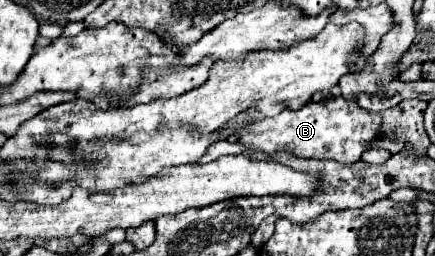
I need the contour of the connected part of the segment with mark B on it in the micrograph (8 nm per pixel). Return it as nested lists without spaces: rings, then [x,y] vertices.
[[[329,97],[319,103],[309,101],[297,111],[285,109],[277,117],[267,117],[267,119],[259,119],[257,113],[243,113],[241,117],[237,117],[237,121],[233,121],[233,125],[237,125],[237,135],[241,139],[239,143],[245,145],[247,149],[261,149],[265,153],[289,151],[305,159],[333,159],[337,163],[353,163],[359,161],[361,155],[369,149],[369,145],[379,137],[381,119],[383,117],[379,113],[369,113],[361,109],[355,101],[345,101],[343,97]]]

